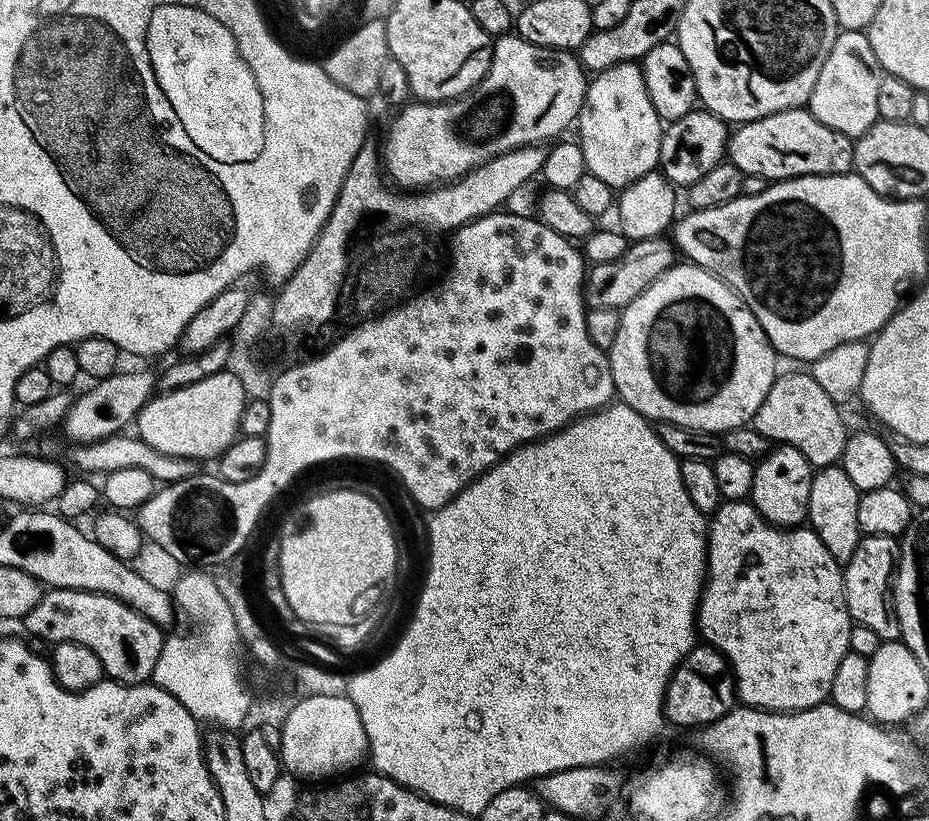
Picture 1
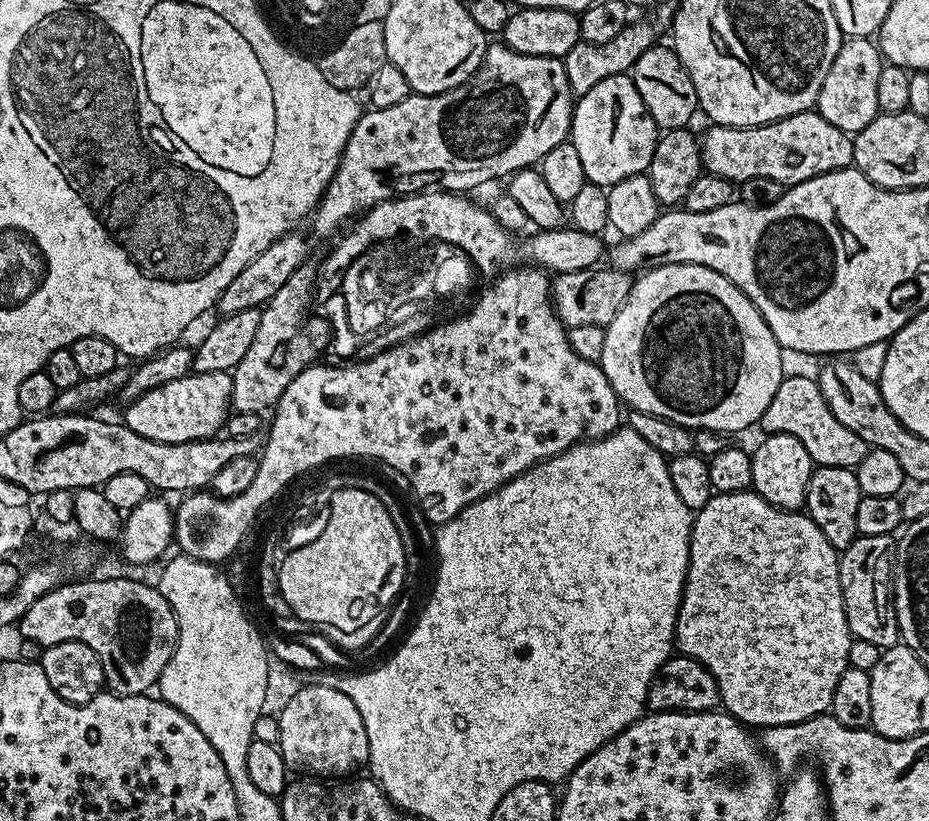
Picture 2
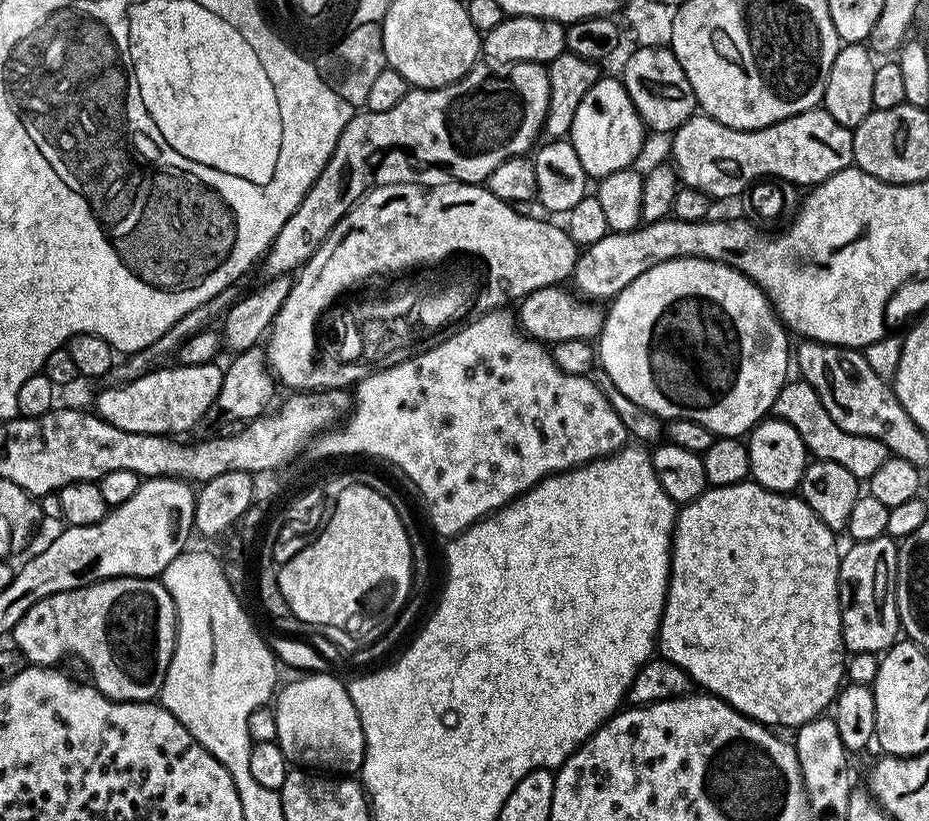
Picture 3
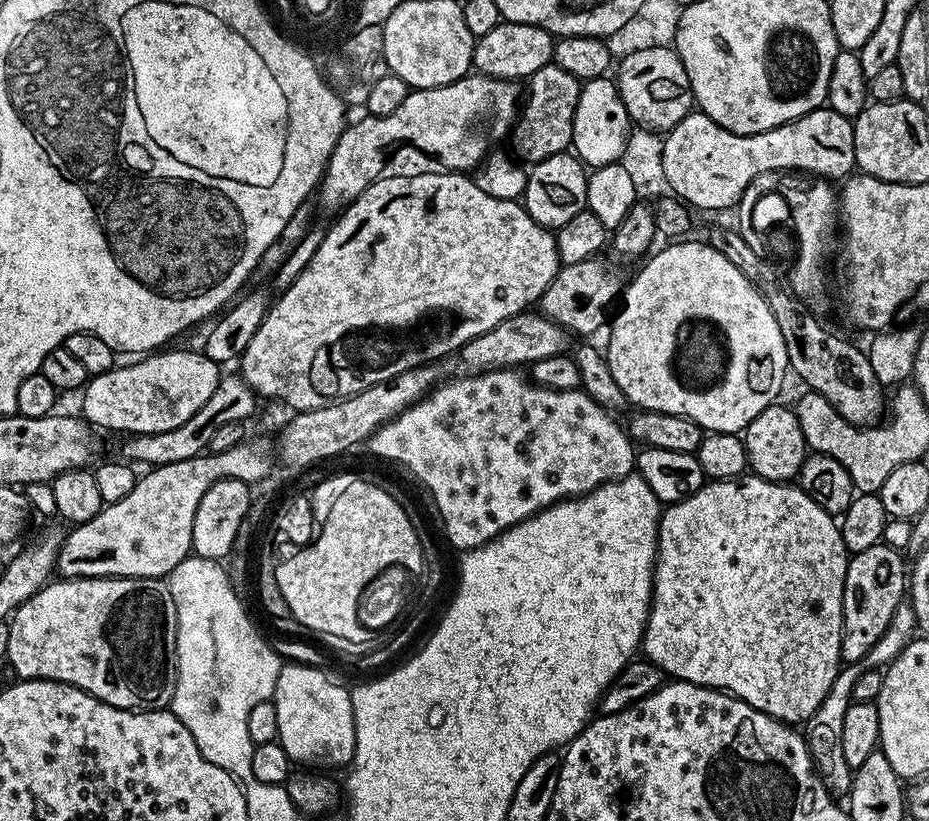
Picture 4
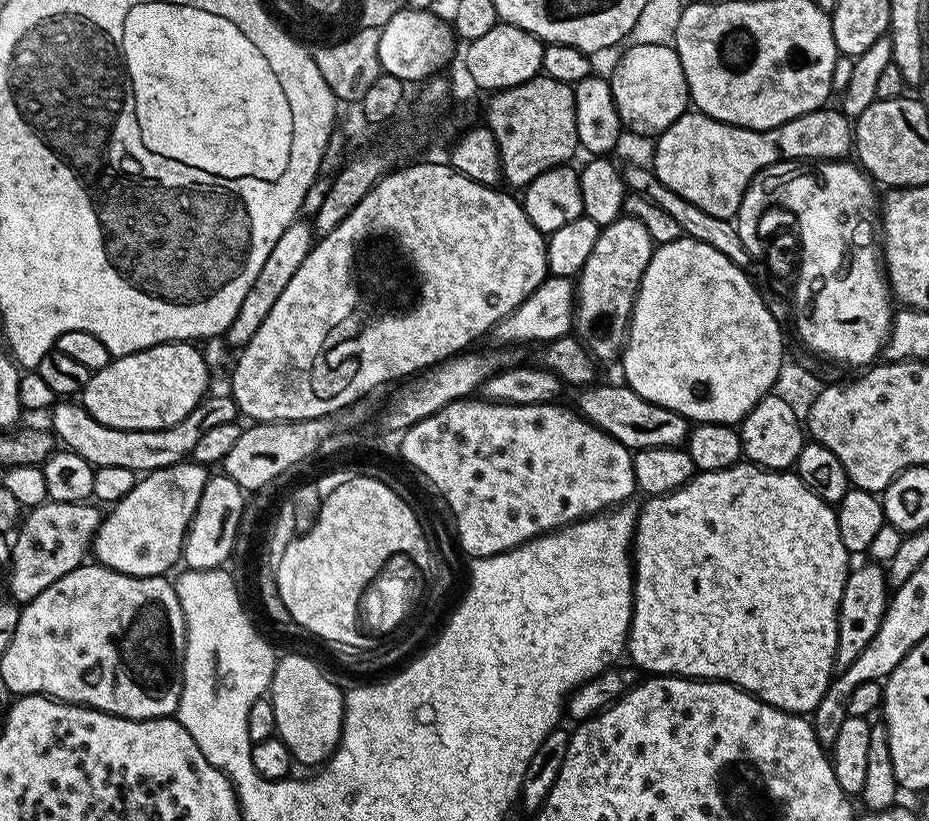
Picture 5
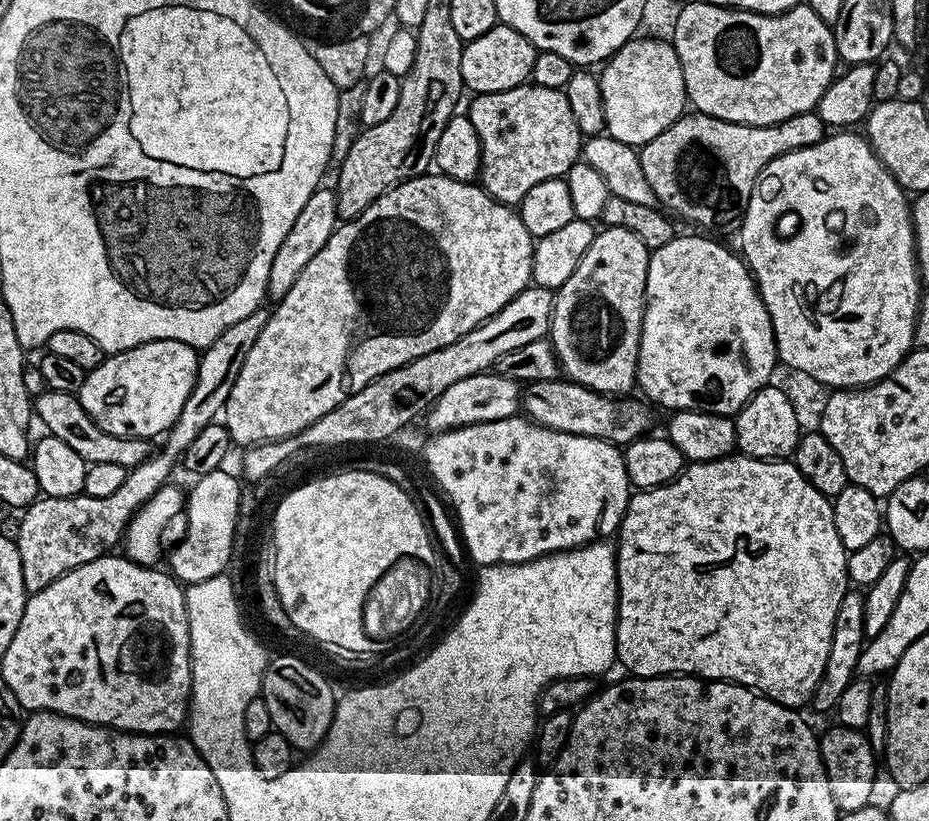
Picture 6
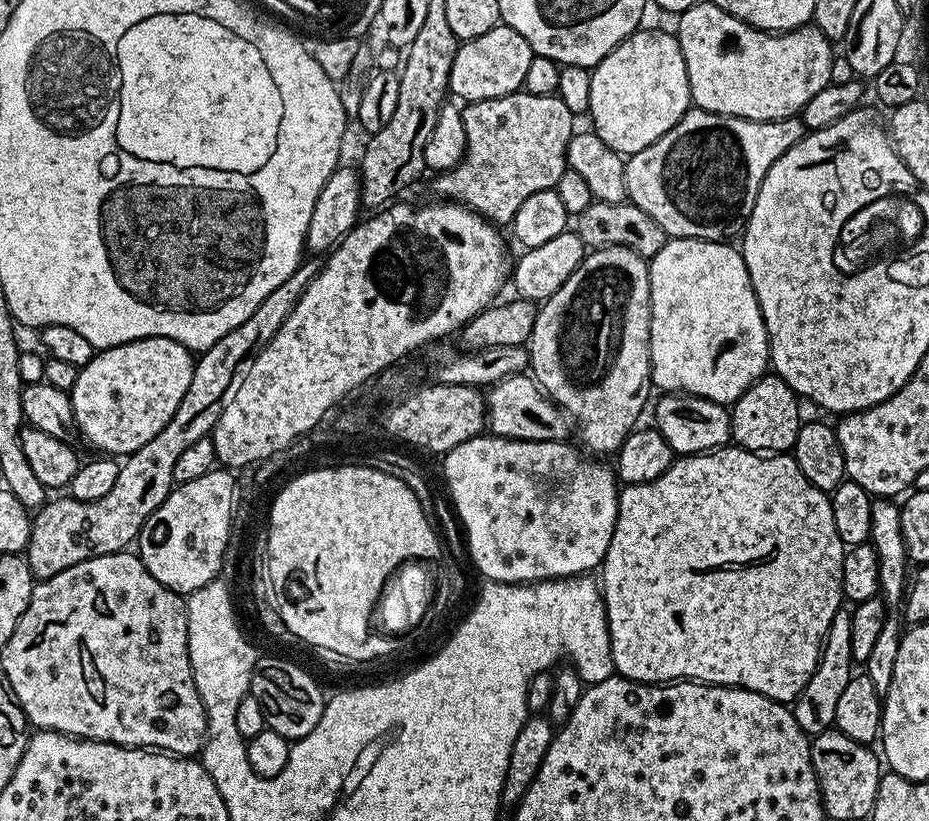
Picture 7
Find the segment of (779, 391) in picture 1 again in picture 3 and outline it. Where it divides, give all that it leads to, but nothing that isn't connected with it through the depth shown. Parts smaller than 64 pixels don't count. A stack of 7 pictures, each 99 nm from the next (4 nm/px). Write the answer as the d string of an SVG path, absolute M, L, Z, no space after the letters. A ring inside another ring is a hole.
M792 378L785 383L778 398L774 398L771 415L782 422L790 422L790 426L798 430L798 438L802 438L815 459L838 462L838 466L846 466L846 470L850 470L850 474L854 474L858 481L868 481L878 470L878 466L882 466L882 462L889 458L888 447L882 442L842 430L842 426L838 426L838 422L834 422L830 414L826 414L822 398L818 398L818 394L802 378Z

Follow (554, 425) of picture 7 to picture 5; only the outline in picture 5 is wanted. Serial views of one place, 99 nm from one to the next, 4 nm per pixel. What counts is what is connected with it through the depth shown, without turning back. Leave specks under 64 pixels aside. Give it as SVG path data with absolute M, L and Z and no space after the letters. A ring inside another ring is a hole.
M600 382L595 386L579 389L575 396L575 411L618 442L622 442L622 446L629 450L678 448L687 441L690 431L690 422L687 418L674 410L666 410L666 406L646 402L646 398L642 398L623 382L617 384Z

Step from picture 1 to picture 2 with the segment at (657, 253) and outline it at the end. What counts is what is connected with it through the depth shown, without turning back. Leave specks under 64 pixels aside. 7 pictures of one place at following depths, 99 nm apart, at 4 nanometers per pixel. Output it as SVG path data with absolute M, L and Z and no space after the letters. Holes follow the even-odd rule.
M597 266L586 270L561 272L551 277L552 307L565 328L574 326L607 326L622 310L634 283L633 273L623 272L620 268Z

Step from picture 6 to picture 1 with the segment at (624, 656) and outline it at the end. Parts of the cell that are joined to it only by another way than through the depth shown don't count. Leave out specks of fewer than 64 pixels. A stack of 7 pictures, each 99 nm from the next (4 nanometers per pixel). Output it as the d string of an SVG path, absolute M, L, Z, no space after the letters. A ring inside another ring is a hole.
M730 500L721 503L720 507L715 512L711 513L710 519L706 524L706 583L702 588L702 595L698 601L698 607L694 613L694 624L697 629L704 631L704 636L709 645L717 648L721 654L724 655L725 660L728 661L730 675L734 681L736 689L736 698L741 705L749 708L763 708L766 712L801 712L810 706L818 706L825 703L830 697L830 686L834 682L834 673L838 670L838 662L842 662L842 658L850 650L850 630L852 629L854 621L852 615L848 613L846 606L846 594L844 593L844 570L841 561L834 558L834 554L830 554L830 550L826 550L826 546L822 546L822 538L818 538L818 534L812 531L808 526L797 526L795 528L777 528L775 524L769 524L767 520L762 518L762 514L758 514L758 510L751 502L743 500Z

